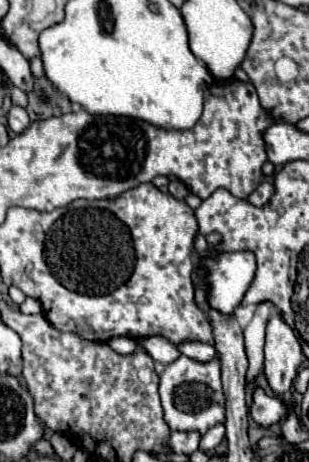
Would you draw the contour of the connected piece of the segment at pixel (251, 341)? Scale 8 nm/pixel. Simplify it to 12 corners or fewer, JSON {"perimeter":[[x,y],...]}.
{"perimeter":[[260,303],[244,329],[248,385],[256,383],[264,363],[264,329],[274,313]]}

